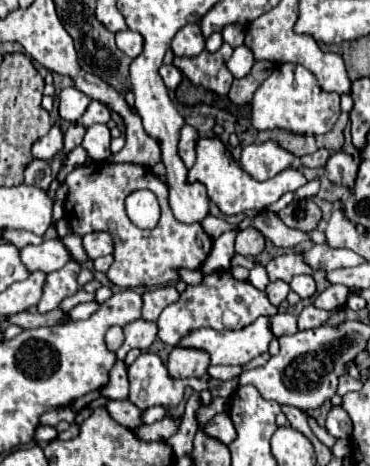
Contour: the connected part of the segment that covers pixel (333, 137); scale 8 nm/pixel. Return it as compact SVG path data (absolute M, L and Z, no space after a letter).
M341 113L335 127L329 133L325 133L325 149L329 149L329 151L339 151L341 149L341 145L343 145L343 129L345 129L347 123L349 123L349 115Z

